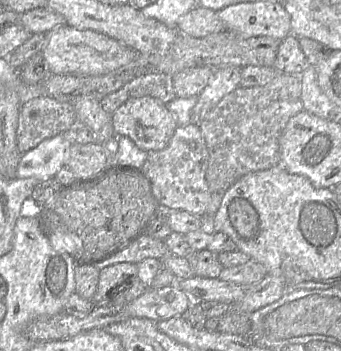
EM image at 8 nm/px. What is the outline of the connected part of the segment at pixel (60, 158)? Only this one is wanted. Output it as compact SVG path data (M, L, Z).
M73 130L45 139L37 147L21 154L16 177L33 177L38 181L55 177L65 166L72 143Z

